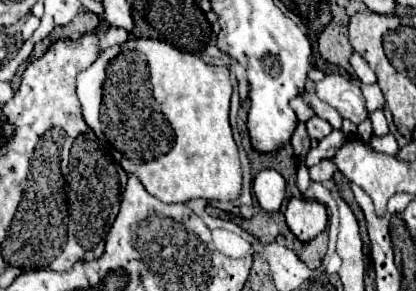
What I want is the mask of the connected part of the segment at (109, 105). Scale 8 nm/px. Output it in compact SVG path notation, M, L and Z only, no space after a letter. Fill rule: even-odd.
M130 38L124 46L112 46L112 48L104 50L104 52L100 52L100 56L96 58L96 62L92 66L88 66L86 70L82 70L78 74L78 100L82 104L82 116L84 116L86 124L94 130L98 140L110 150L114 160L126 172L138 176L140 182L144 184L144 188L162 202L188 202L192 198L234 200L234 198L240 196L242 170L240 170L240 162L238 162L238 146L232 138L232 128L230 128L230 120L228 120L230 94L232 94L232 84L230 84L230 78L228 78L228 68L210 66L210 64L202 62L198 56L190 54L190 52L182 52L182 50L174 48L172 44L166 44L166 42L160 42L160 40L150 40L150 38ZM126 48L130 50L130 54L134 54L132 58L126 56L126 52L124 52Z

